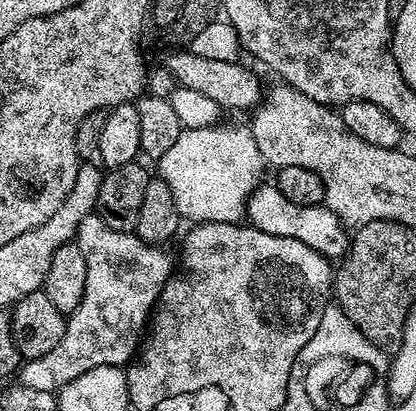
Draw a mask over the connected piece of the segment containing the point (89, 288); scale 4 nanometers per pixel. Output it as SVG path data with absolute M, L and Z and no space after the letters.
M97 214L83 218L75 242L87 258L83 302L68 313L63 338L55 350L43 358L24 361L19 369L22 385L54 394L95 366L125 366L134 359L163 286L175 271L174 257L172 260L164 247L143 242L133 232L111 230Z

